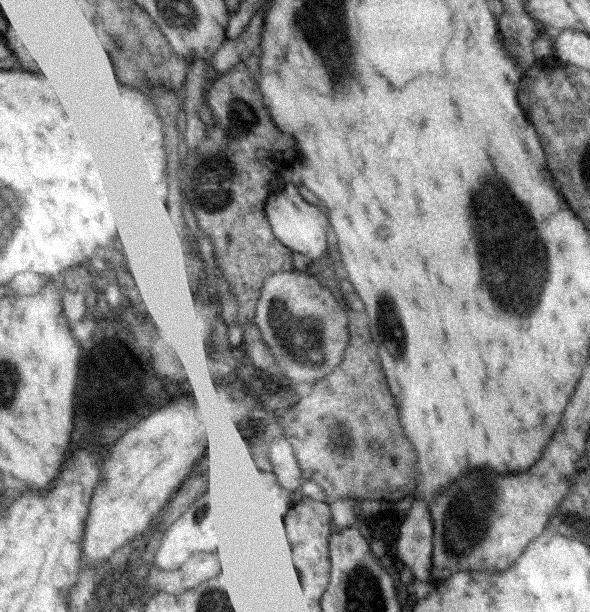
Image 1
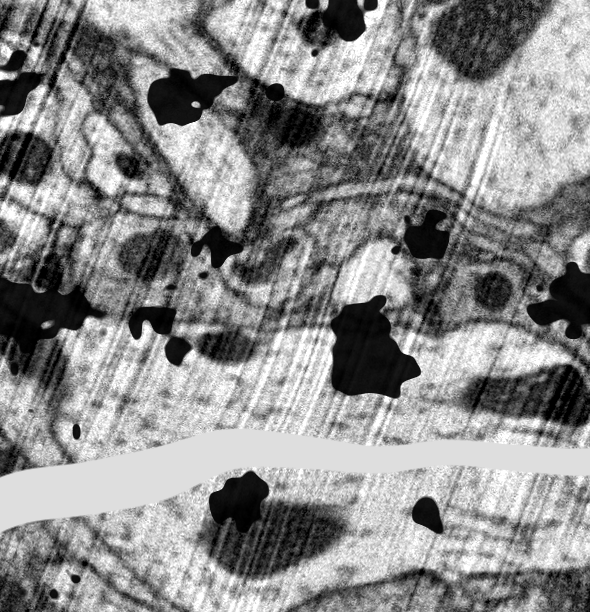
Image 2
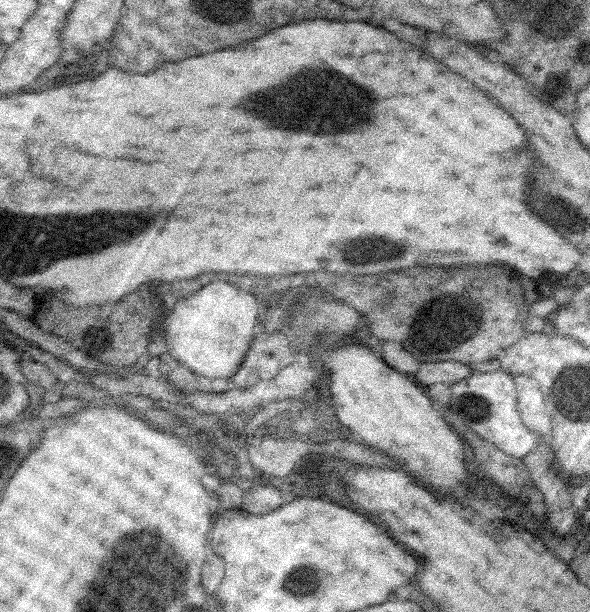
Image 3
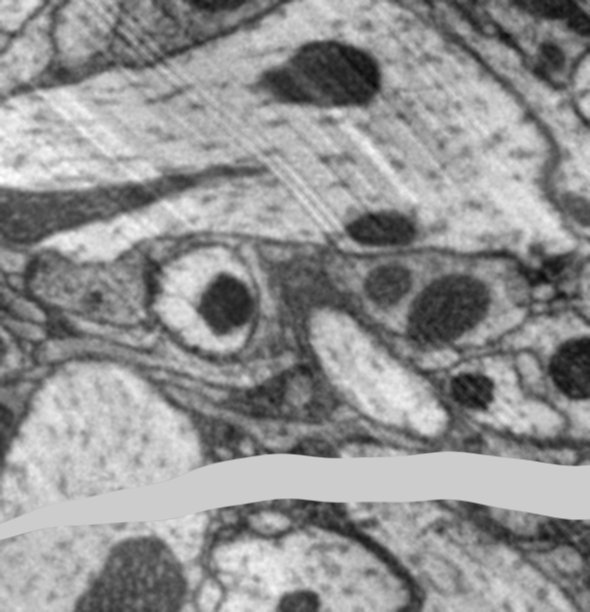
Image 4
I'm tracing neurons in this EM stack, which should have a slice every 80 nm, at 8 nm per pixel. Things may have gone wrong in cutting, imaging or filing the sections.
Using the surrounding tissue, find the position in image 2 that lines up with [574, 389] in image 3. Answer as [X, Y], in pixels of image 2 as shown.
[27, 166]

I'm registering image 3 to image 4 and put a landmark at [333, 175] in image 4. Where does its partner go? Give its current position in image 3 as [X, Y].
[335, 203]

